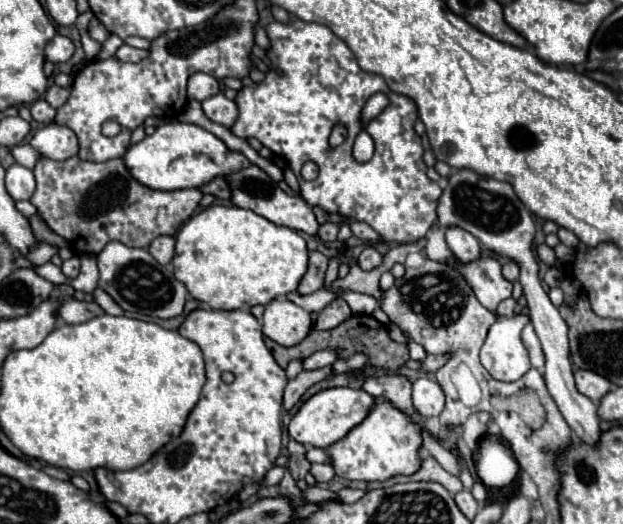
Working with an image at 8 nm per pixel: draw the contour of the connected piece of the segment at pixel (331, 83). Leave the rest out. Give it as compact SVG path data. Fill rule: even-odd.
M290 18L290 22L286 24L274 20L266 26L266 34L270 38L270 50L266 52L266 56L272 62L272 66L268 68L262 82L258 82L256 86L242 86L236 92L234 102L238 106L238 118L232 124L230 132L238 138L256 138L276 156L284 158L292 172L298 176L300 194L310 206L320 206L324 212L340 214L348 220L366 222L388 244L412 244L424 238L424 234L436 222L436 204L442 194L442 188L426 176L426 164L422 160L422 140L414 132L414 122L418 118L416 104L408 96L392 92L382 76L364 72L358 66L358 60L350 52L350 48L340 38L336 38L332 30L324 24L304 22L300 18ZM376 92L384 92L390 98L390 104L378 118L374 118L366 126L366 132L372 136L376 150L372 160L360 164L352 158L352 142L362 130L360 110L366 104L366 100ZM336 122L348 128L348 136L344 144L340 144L338 148L330 148L328 136ZM308 160L316 162L320 168L320 174L314 182L306 182L300 176L300 168Z

